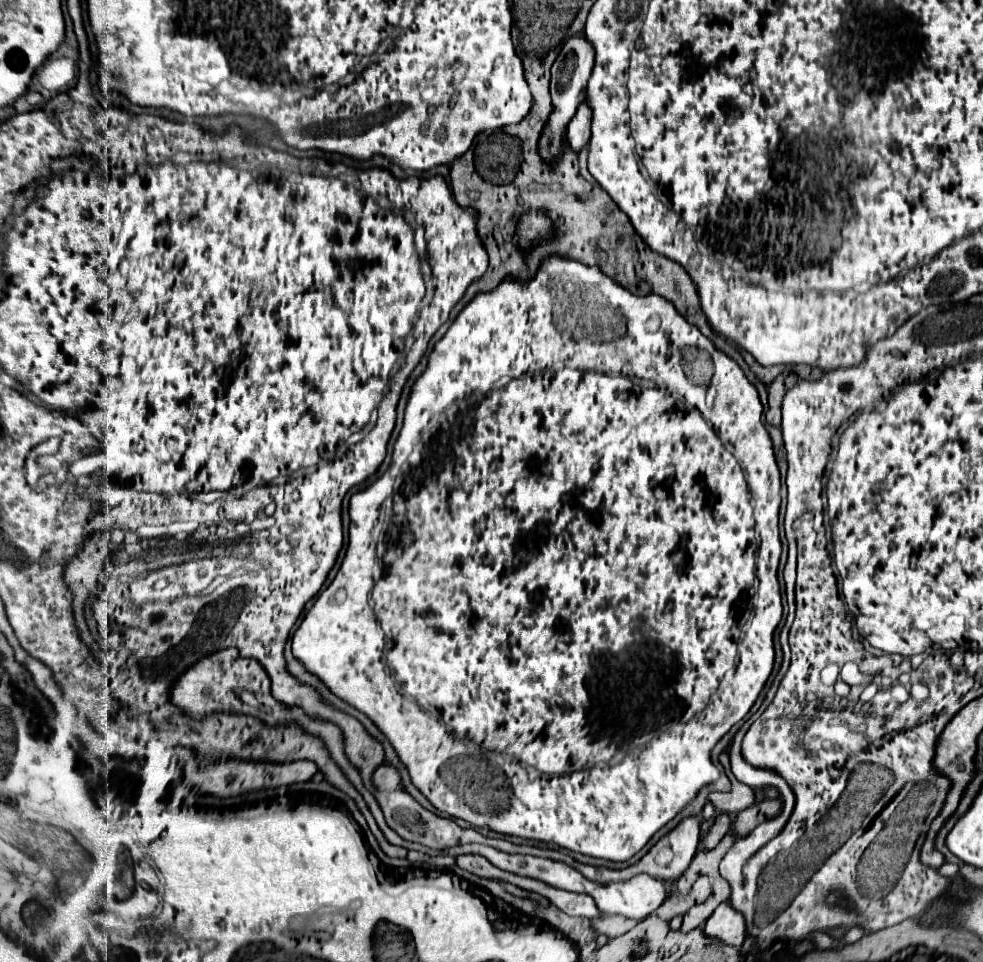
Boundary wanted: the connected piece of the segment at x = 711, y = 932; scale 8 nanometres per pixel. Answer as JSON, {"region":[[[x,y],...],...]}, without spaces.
{"region":[[[721,902],[705,922],[705,934],[723,940],[725,944],[741,946],[747,938],[745,918],[729,902]]]}

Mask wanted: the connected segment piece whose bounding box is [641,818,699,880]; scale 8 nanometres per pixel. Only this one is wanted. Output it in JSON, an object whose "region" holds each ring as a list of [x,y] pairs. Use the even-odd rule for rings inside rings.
{"region":[[[687,818],[657,842],[655,858],[647,858],[643,862],[641,872],[659,880],[677,880],[691,864],[697,852],[697,844],[699,844],[699,820]],[[657,864],[661,864],[663,868],[659,870]]]}

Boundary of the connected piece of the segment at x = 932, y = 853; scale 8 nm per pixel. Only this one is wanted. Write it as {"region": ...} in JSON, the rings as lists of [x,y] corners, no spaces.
{"region":[[[933,846],[921,848],[919,858],[921,858],[921,864],[925,864],[925,866],[929,866],[929,868],[939,868],[939,866],[945,862],[945,860],[943,860],[943,854],[937,852]]]}

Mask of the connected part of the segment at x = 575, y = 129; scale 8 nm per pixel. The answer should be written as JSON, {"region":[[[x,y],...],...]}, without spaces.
{"region":[[[583,102],[579,106],[579,112],[573,116],[571,126],[567,128],[567,142],[569,142],[571,150],[575,154],[579,154],[583,150],[583,146],[589,144],[589,136],[591,136],[591,110]]]}

